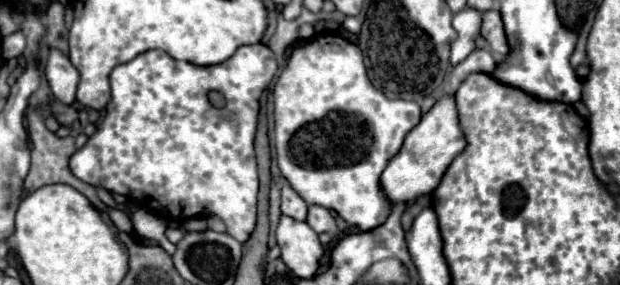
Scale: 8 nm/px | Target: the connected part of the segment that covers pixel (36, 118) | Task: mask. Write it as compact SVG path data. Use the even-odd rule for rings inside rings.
M28 109L26 115L28 115L28 135L30 135L30 141L32 141L32 167L30 167L30 173L28 173L26 181L24 181L26 191L32 193L34 189L38 189L38 187L42 187L42 185L66 183L66 185L74 187L76 191L80 191L82 195L86 195L86 197L94 203L94 207L104 209L104 203L98 199L94 187L88 185L88 183L82 183L82 181L80 181L78 177L74 177L72 171L68 169L68 159L70 159L70 155L76 151L76 147L74 147L74 137L66 137L66 139L56 137L56 135L44 125L42 113L36 111L36 109Z

